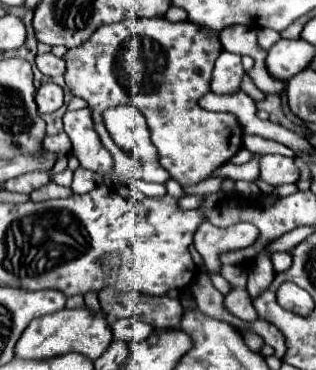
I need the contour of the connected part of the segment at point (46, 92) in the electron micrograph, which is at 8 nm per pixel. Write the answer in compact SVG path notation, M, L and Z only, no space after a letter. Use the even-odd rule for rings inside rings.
M47 82L37 90L35 102L37 102L41 114L55 112L57 108L63 106L63 88L57 86L55 82Z

